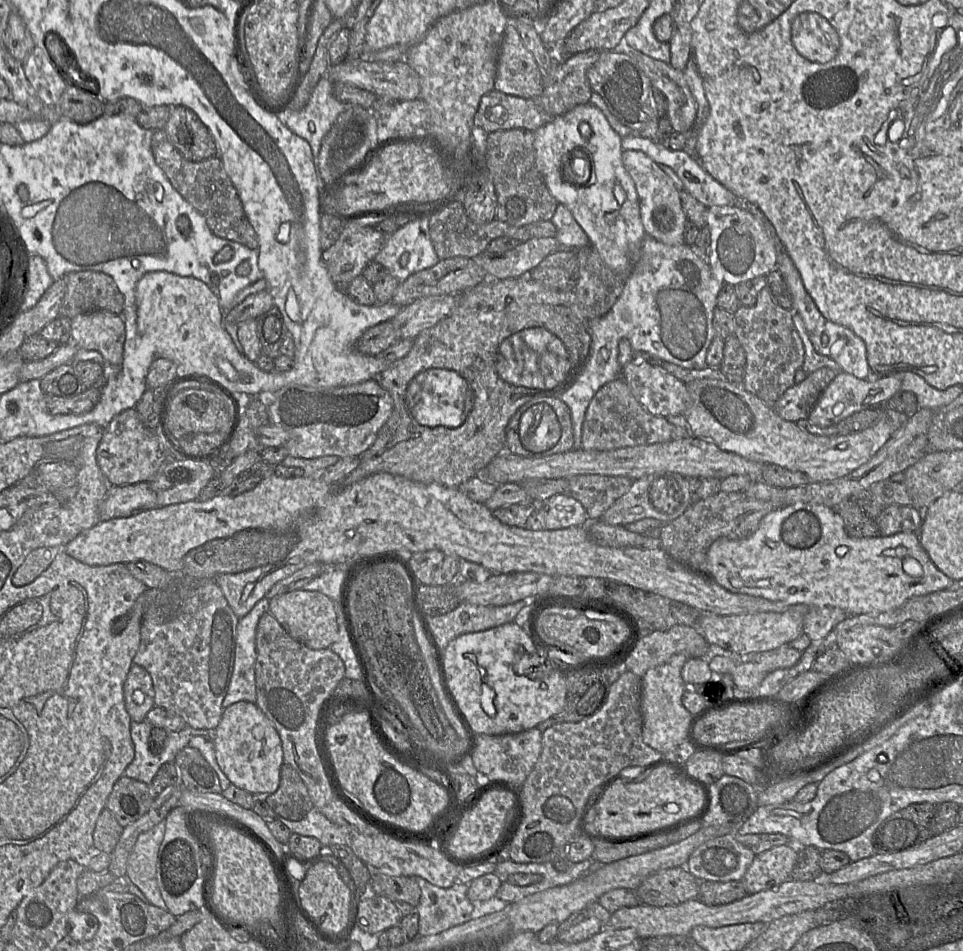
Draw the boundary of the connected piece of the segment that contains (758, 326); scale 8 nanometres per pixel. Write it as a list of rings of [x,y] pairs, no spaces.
[[[768,287],[758,294],[754,306],[740,306],[735,312],[735,333],[746,354],[744,389],[758,397],[765,404],[773,404],[784,392],[795,385],[794,377],[804,363],[805,350],[795,328],[794,310],[779,306]]]

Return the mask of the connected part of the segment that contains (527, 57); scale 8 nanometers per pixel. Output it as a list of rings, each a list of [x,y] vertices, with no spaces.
[[[511,21],[501,42],[494,89],[526,99],[539,97],[544,89],[543,72]]]

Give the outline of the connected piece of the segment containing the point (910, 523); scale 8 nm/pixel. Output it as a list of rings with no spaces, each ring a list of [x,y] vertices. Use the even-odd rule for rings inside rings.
[[[889,505],[884,508],[876,523],[880,535],[891,536],[900,532],[918,532],[923,510],[914,506]]]

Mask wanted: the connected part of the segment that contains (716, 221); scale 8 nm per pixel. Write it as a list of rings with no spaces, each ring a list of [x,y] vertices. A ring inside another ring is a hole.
[[[712,206],[707,209],[706,223],[711,236],[707,262],[722,283],[736,286],[777,270],[775,246],[761,223],[749,211],[736,206]]]

